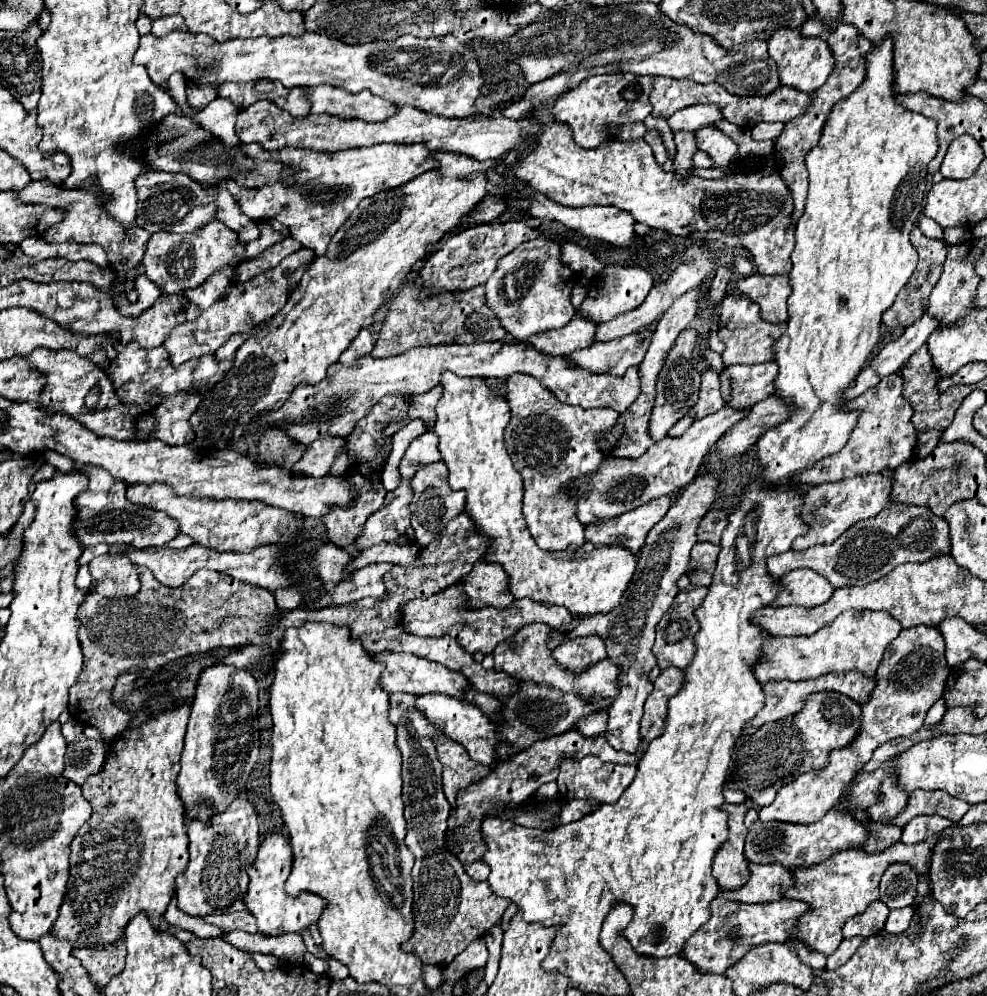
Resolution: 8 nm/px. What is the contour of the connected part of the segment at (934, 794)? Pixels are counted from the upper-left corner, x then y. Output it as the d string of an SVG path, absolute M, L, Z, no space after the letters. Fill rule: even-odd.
M914 790L910 794L908 806L904 808L904 812L894 818L890 824L896 826L904 826L908 820L912 820L914 816L926 814L926 816L942 816L942 818L950 818L952 822L960 822L960 818L968 812L970 804L958 798L952 798L950 794L944 794L942 790Z

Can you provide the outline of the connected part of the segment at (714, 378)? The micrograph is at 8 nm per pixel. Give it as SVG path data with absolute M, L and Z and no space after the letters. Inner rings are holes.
M710 368L702 374L700 398L698 398L696 406L692 408L692 412L696 414L696 418L704 418L708 414L714 414L722 406L724 406L724 400L720 396L720 380L718 380L718 374Z

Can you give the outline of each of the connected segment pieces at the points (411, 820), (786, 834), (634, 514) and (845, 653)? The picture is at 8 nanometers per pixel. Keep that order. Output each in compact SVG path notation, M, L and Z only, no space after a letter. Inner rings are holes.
M392 694L390 700L398 700L390 708L390 720L398 730L398 748L402 752L402 778L404 778L404 804L408 836L406 846L414 852L416 862L412 868L414 878L414 936L402 944L406 952L422 958L424 964L446 966L450 964L470 942L482 938L494 924L500 922L510 902L496 898L486 882L472 882L464 872L462 862L446 850L446 832L450 804L442 790L442 764L436 758L432 738L438 730L414 708L416 696Z
M750 808L746 812L746 846L744 858L756 864L782 864L782 866L812 866L828 856L848 850L860 848L868 838L868 830L852 818L852 814L844 814L844 810L830 810L820 822L816 824L786 824L786 822L760 822L758 812Z
M672 496L656 498L652 502L646 502L644 506L624 512L618 518L588 524L586 526L586 542L594 546L614 546L620 544L632 554L640 552L640 546L644 544L646 534L650 528L668 512L672 506Z
M848 610L812 636L768 638L768 642L764 642L766 656L760 658L760 664L754 666L756 680L760 684L770 680L810 680L818 678L820 674L840 674L848 670L858 670L864 676L874 676L886 646L901 630L901 624L888 612Z

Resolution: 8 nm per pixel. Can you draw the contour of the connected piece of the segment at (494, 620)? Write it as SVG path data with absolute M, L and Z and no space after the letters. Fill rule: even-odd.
M460 584L448 586L446 590L426 598L426 600L412 600L412 602L404 604L404 608L400 608L400 624L404 626L406 632L412 632L414 636L420 636L420 638L450 636L460 646L464 646L470 654L474 654L474 652L492 654L494 646L498 646L500 642L506 642L512 634L516 634L516 630L528 626L532 622L542 622L542 624L548 624L550 628L560 628L562 624L568 624L574 620L572 614L568 614L568 610L564 610L562 606L544 606L540 602L532 602L530 598L514 600L512 606L508 606L504 610L496 610L496 608L468 610L466 606L462 606L464 600L466 600L466 596L464 596Z

